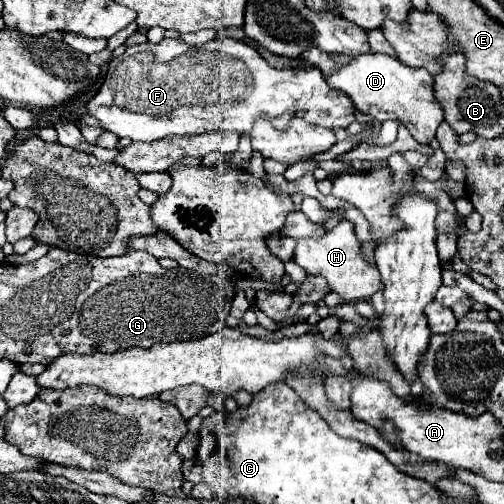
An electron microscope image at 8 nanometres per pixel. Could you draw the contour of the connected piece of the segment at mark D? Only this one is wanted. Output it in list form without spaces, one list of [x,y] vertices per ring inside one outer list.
[[[307,50],[307,54],[303,54],[301,58],[309,60],[313,66],[319,66],[327,84],[343,90],[355,102],[355,108],[359,112],[369,114],[377,122],[395,120],[399,124],[405,124],[405,128],[419,144],[429,144],[435,138],[435,130],[443,122],[443,108],[435,100],[433,76],[427,70],[405,66],[399,60],[387,58],[385,54],[355,56],[349,66],[339,70],[335,70],[331,56],[321,50]]]

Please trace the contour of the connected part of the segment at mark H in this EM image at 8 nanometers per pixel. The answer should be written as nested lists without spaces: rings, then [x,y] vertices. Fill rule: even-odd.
[[[341,220],[337,226],[327,230],[323,238],[305,238],[297,240],[293,260],[307,270],[309,276],[325,276],[331,290],[337,292],[345,302],[369,300],[377,290],[383,290],[383,282],[379,278],[379,270],[375,264],[367,262],[361,254],[361,242],[355,236],[355,226],[349,220]]]

